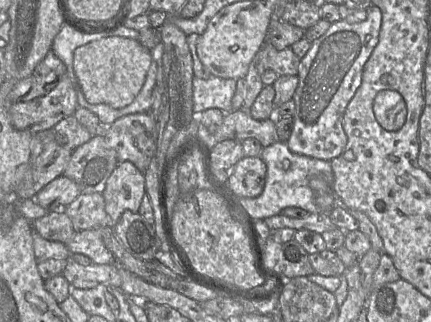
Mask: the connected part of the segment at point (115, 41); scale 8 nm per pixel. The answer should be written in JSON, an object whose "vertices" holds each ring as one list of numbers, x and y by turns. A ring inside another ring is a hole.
{"vertices":[[109,36,78,47,74,51,73,69,88,103,105,104,114,109,120,109,131,104,141,91,152,60,151,50,142,46,138,40]]}

